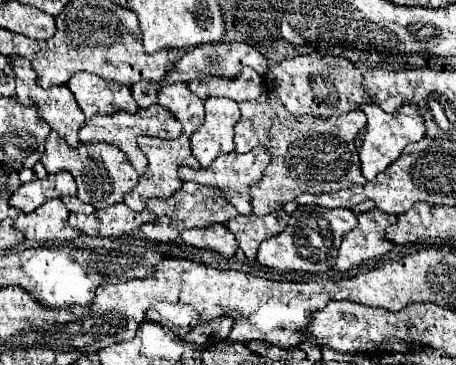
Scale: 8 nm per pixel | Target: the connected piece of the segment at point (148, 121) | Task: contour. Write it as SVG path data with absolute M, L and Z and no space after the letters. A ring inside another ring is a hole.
M153 104L147 110L137 110L133 116L131 114L115 114L115 116L93 116L91 120L85 122L85 126L79 130L79 140L83 144L95 144L95 142L107 142L117 146L119 150L123 150L129 158L129 162L133 164L133 168L137 168L139 174L143 174L143 168L147 166L147 158L139 152L139 148L131 148L131 142L137 140L137 136L153 136L153 138L161 138L161 140L175 140L179 138L183 132L183 126L179 124L179 120L163 106Z

